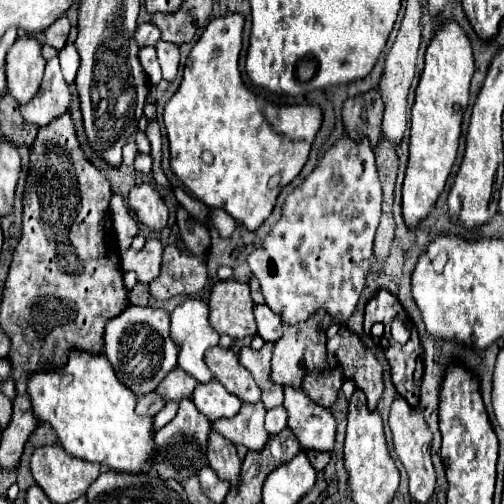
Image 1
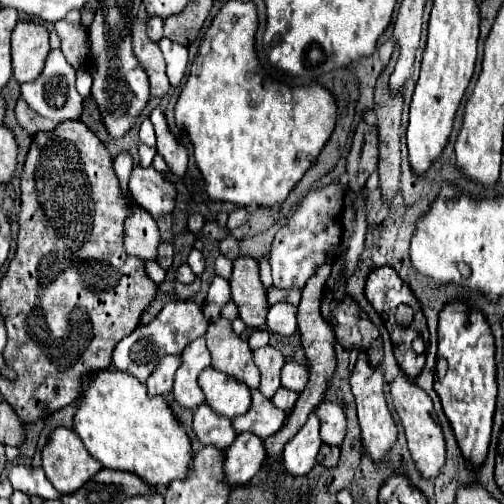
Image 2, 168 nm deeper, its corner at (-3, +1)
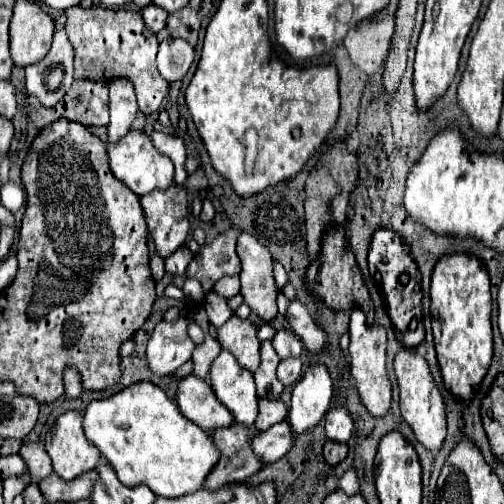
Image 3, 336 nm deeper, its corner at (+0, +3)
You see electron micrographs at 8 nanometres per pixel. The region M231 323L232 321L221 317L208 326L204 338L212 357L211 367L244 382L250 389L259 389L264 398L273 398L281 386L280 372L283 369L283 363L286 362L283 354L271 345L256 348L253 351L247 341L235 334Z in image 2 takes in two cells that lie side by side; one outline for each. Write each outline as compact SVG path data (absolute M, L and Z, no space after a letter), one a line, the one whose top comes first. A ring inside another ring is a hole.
M221 317L208 326L204 338L212 357L211 367L244 382L250 389L258 389L260 371L254 361L254 351L235 334L231 323Z
M271 345L256 348L253 355L260 371L259 392L264 398L273 398L281 386L280 372L283 369L283 363L286 362L285 358L279 349Z

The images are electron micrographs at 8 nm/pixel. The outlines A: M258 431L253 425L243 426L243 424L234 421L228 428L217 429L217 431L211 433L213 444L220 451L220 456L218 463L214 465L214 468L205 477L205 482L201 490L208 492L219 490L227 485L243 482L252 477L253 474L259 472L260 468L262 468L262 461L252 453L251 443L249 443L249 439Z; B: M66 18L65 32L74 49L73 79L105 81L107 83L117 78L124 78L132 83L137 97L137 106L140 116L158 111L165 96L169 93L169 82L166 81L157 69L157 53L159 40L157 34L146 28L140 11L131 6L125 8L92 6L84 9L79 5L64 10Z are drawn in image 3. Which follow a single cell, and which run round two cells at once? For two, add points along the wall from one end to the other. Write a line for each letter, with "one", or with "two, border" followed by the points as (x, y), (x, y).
A: one
B: one

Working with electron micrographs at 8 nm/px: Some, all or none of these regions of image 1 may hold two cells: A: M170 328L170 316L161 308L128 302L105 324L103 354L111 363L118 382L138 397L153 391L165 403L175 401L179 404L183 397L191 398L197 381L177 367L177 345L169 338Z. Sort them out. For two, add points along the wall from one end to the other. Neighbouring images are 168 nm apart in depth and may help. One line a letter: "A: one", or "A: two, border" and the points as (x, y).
A: two, border (176, 367), (163, 379), (152, 390)

